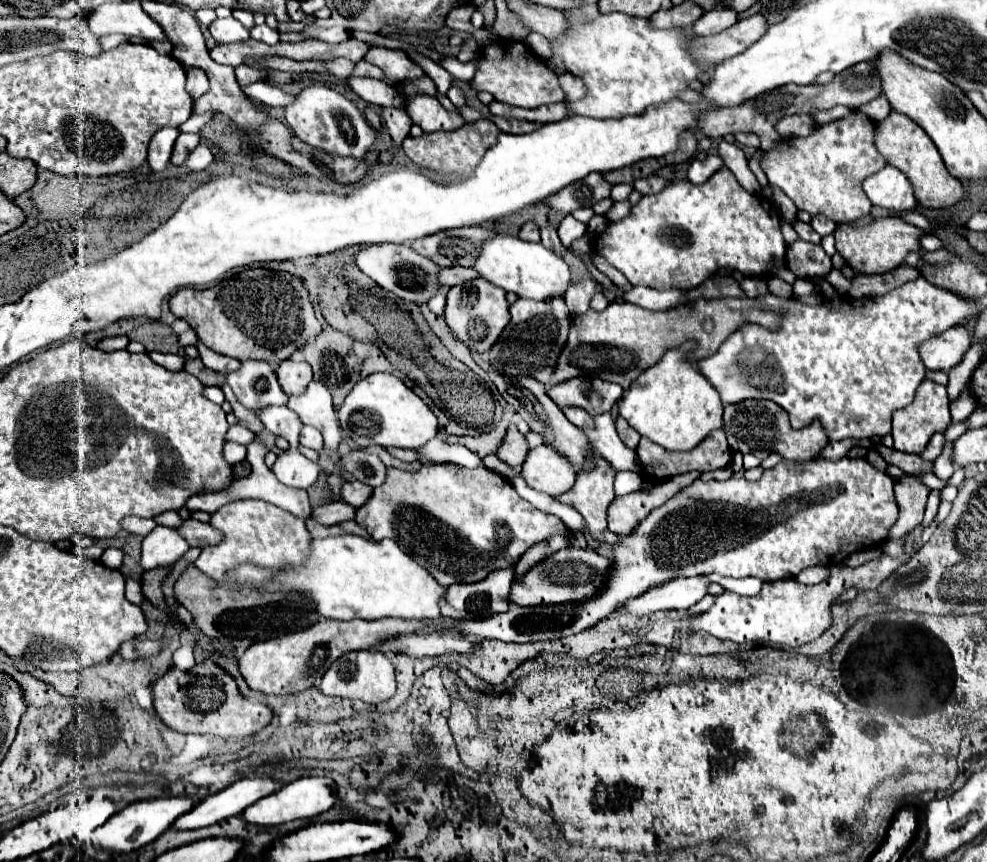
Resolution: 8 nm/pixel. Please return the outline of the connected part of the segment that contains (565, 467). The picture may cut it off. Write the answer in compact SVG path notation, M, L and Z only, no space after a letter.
M547 445L531 449L521 469L521 477L529 487L551 497L567 493L575 483L575 475L573 465Z

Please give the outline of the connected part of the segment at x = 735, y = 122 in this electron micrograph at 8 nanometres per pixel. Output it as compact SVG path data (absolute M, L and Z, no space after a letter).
M857 63L841 73L837 73L833 77L833 81L817 85L785 85L779 87L777 91L769 91L765 95L759 95L757 99L749 99L749 103L741 103L741 107L725 107L725 109L717 109L717 111L707 111L705 117L701 117L699 121L699 129L707 135L707 137L723 137L727 133L755 133L761 139L761 149L769 151L773 147L779 145L779 133L775 131L775 123L781 117L787 115L795 115L795 113L813 113L813 111L823 111L823 109L831 109L835 105L845 105L849 109L857 109L863 103L875 99L881 95L881 81L875 73L875 65L873 63Z

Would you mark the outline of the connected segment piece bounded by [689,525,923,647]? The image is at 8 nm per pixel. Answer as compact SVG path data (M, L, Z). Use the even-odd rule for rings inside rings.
M921 525L909 533L905 559L889 559L889 555L883 555L881 559L869 561L855 569L837 565L831 569L831 577L819 585L803 585L803 583L797 583L795 579L783 579L777 583L763 583L761 591L753 597L743 597L733 591L723 591L721 595L717 595L711 609L691 617L689 633L701 631L701 633L713 635L717 639L729 639L735 643L771 641L771 643L781 643L787 647L799 647L809 641L815 641L833 623L833 617L831 617L833 601L849 587L857 587L857 589L877 587L883 579L887 579L891 573L895 573L899 569L899 565L907 563L911 551L913 551L913 541L921 533L923 533Z

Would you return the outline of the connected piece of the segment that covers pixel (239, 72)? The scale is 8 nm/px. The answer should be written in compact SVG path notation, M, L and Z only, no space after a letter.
M239 65L235 69L235 75L237 75L237 81L241 85L247 85L247 83L263 81L267 75L267 69L259 69L259 67L251 67L251 65Z

